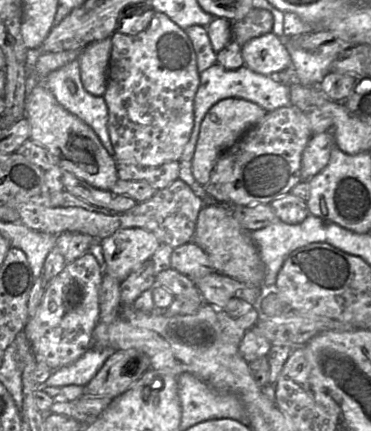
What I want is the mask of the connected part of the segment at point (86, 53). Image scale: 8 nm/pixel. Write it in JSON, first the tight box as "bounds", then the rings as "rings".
{"bounds":[79,37,112,96],"rings":[[[107,37],[87,45],[79,54],[81,82],[91,95],[103,96],[106,91],[111,50],[112,41]]]}

